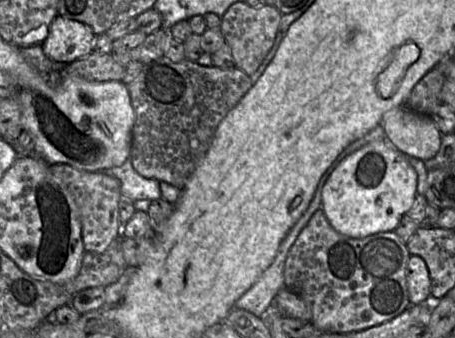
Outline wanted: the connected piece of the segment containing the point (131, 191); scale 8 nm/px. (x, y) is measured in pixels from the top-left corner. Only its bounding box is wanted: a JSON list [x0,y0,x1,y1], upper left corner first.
[100,155,162,201]

